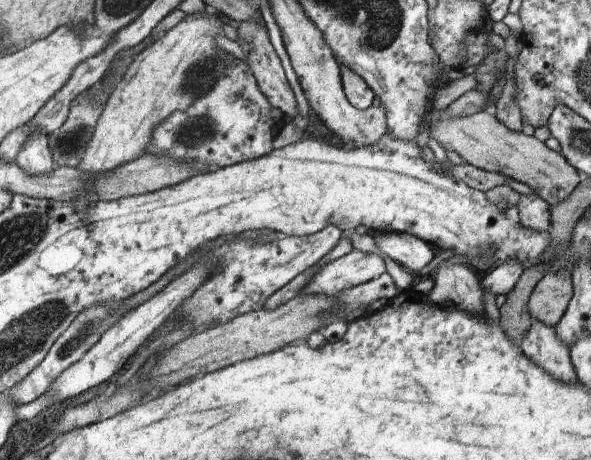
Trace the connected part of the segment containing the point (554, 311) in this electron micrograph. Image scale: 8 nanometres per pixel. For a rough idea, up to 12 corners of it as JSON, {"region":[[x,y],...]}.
{"region":[[571,271],[546,273],[528,299],[531,319],[554,327],[573,293]]}

